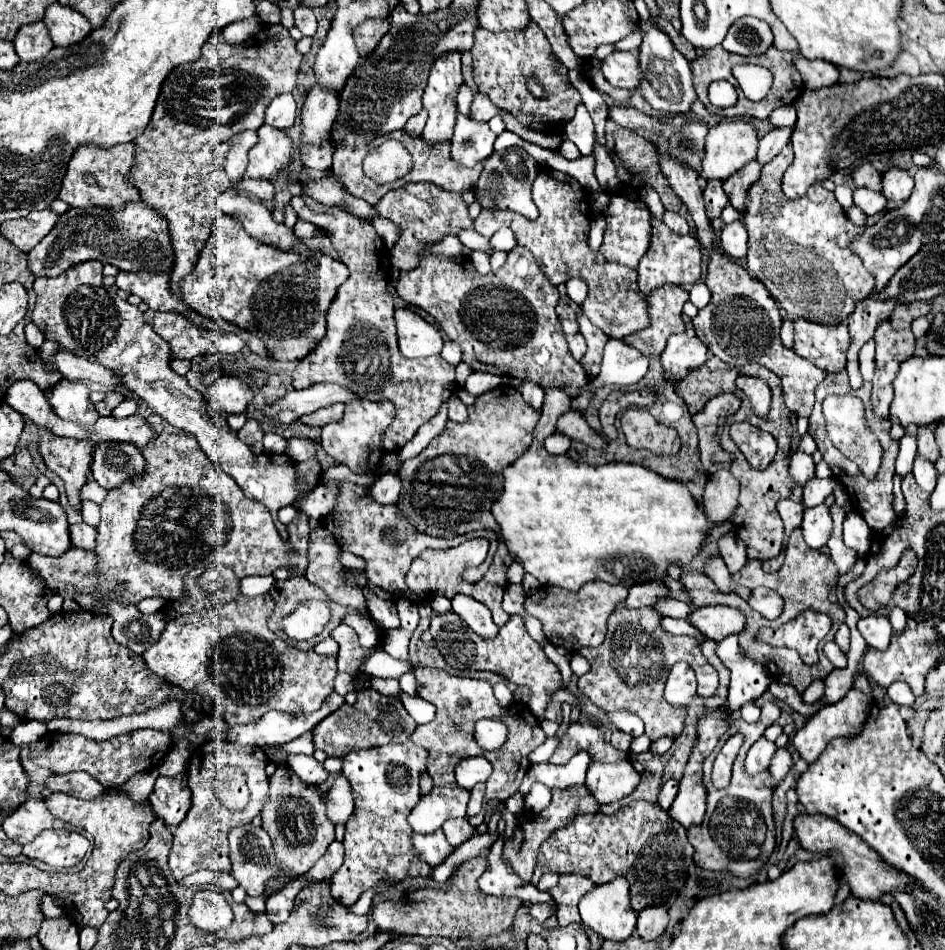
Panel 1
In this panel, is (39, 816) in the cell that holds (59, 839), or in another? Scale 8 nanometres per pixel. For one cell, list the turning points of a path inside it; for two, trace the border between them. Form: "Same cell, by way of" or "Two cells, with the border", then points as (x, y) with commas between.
Two cells, with the border (22, 846), (29, 844), (43, 830), (77, 831)

